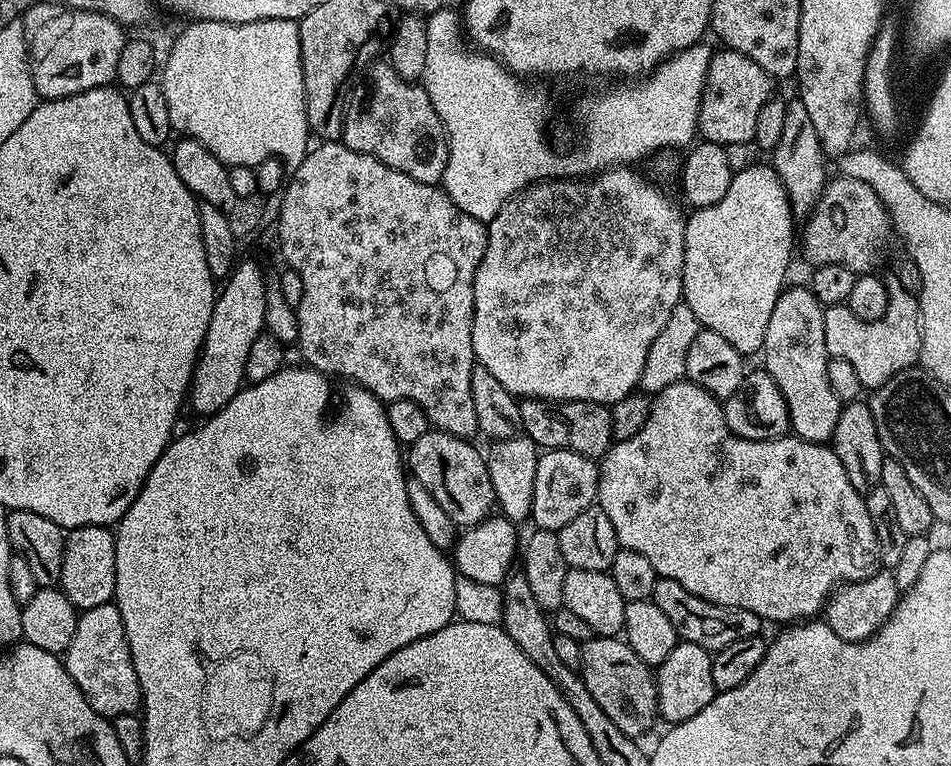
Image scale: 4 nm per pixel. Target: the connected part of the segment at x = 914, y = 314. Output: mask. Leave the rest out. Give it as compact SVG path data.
M894 274L883 277L888 291L886 314L874 322L862 322L852 311L842 304L834 304L824 309L826 322L826 350L831 358L842 358L842 362L850 362L850 366L858 373L861 389L875 390L890 382L899 372L905 372L920 360L920 302L917 296L910 294L910 290L902 287L902 282Z

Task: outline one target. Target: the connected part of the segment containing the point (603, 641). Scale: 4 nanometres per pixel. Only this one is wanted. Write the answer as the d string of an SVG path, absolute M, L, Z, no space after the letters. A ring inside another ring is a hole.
M593 635L592 640L585 639L582 643L582 670L580 676L586 682L586 690L594 697L594 702L602 706L602 711L608 715L610 722L622 730L622 734L633 738L640 738L643 732L652 728L652 723L657 723L658 713L656 711L656 678L653 669L630 647L627 640L614 636Z

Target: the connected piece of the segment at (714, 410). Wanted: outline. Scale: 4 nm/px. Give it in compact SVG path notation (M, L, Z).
M687 378L655 393L646 426L642 426L642 430L638 430L634 438L615 441L599 461L598 467L598 507L604 511L606 518L610 518L610 526L614 526L614 534L620 546L644 555L650 566L654 566L657 577L678 582L678 586L711 604L750 610L758 614L761 621L773 620L780 624L776 626L807 622L823 613L829 596L841 584L853 584L856 580L870 578L881 567L880 547L874 534L874 522L870 522L870 510L866 510L864 496L854 490L854 485L846 475L846 466L842 466L842 461L831 446L806 442L795 434L785 434L776 440L747 440L736 436L724 417L723 403Z

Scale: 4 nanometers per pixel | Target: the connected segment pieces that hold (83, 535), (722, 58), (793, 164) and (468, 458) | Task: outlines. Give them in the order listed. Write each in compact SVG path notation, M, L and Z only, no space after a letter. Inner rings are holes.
M91 524L67 533L58 587L77 610L113 603L116 595L116 538L111 527Z
M731 50L713 51L698 110L696 126L699 135L707 143L721 146L751 140L758 122L758 110L762 110L764 103L773 99L772 87L772 77L762 70L762 66L758 66L758 62L750 62L746 54Z
M799 98L787 101L786 122L782 126L782 138L778 138L778 146L771 149L770 156L772 156L770 166L776 171L786 190L793 217L811 216L816 204L820 201L820 196L824 193L824 185L828 183L830 173L824 165L826 157L822 142L818 138L818 130L814 130L814 122L810 122L810 114L806 114L806 106Z
M429 430L418 438L418 442L407 445L406 468L409 473L450 514L450 518L458 526L481 524L493 515L496 495L494 486L490 486L490 470L483 451L472 445L471 439L455 436L449 432Z

